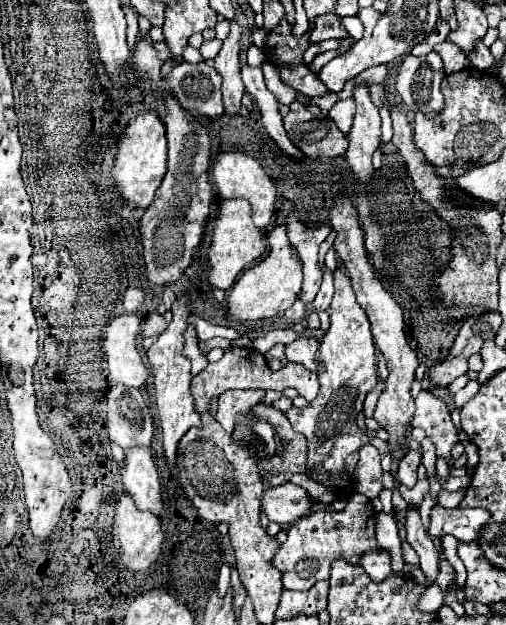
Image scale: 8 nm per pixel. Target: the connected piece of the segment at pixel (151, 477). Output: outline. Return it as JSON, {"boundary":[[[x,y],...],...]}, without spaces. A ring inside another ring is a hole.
{"boundary":[[[148,448],[126,450],[126,468],[122,470],[122,482],[126,492],[134,498],[140,510],[148,510],[156,516],[162,516],[162,486],[160,474],[154,464],[154,458]]]}

